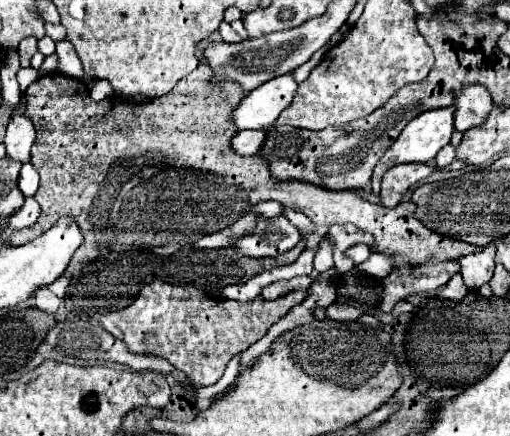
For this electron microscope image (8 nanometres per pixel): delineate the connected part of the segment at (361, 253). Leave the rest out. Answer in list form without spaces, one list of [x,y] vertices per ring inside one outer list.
[[[356,243],[356,247],[352,247],[350,251],[346,251],[346,255],[350,255],[350,259],[352,259],[356,265],[360,265],[362,261],[368,259],[370,249],[368,249],[364,243]]]

